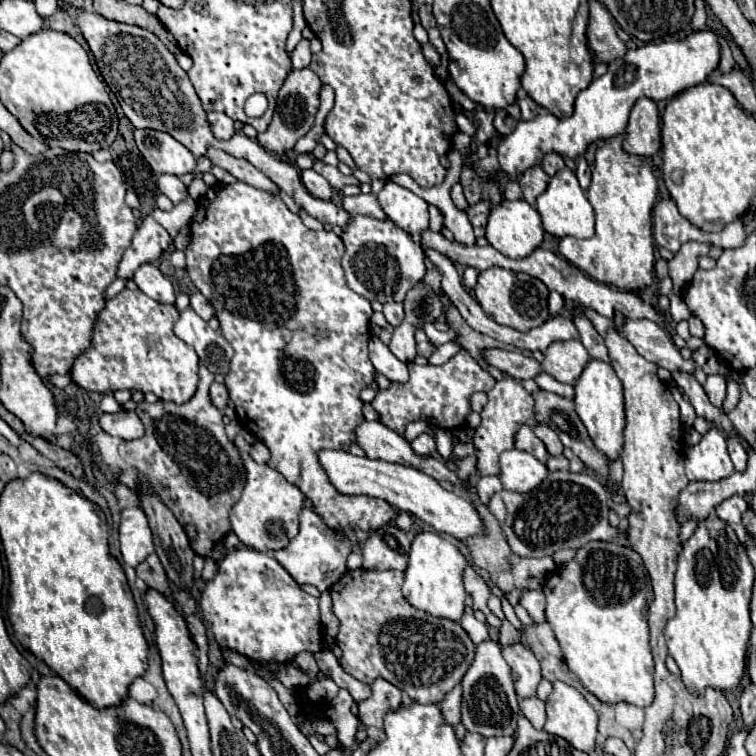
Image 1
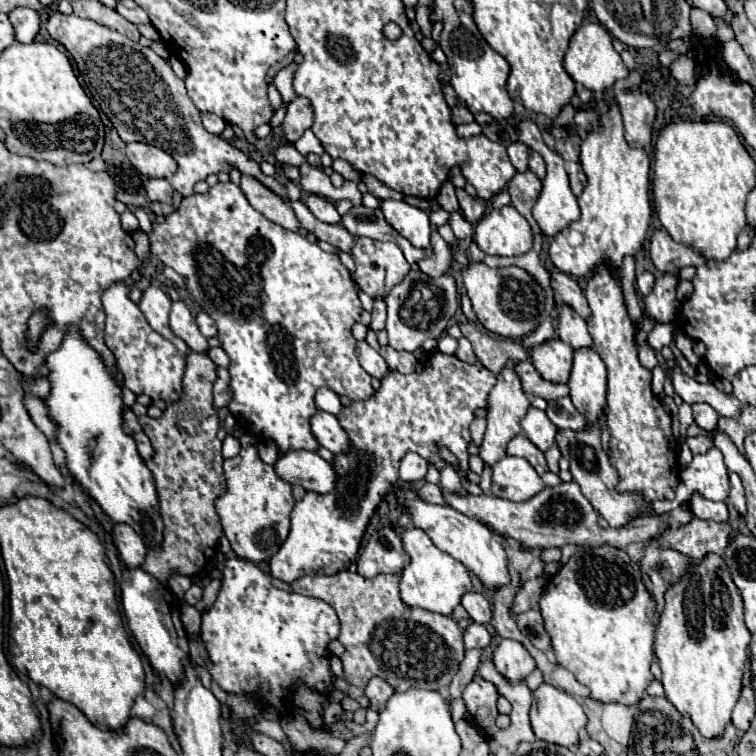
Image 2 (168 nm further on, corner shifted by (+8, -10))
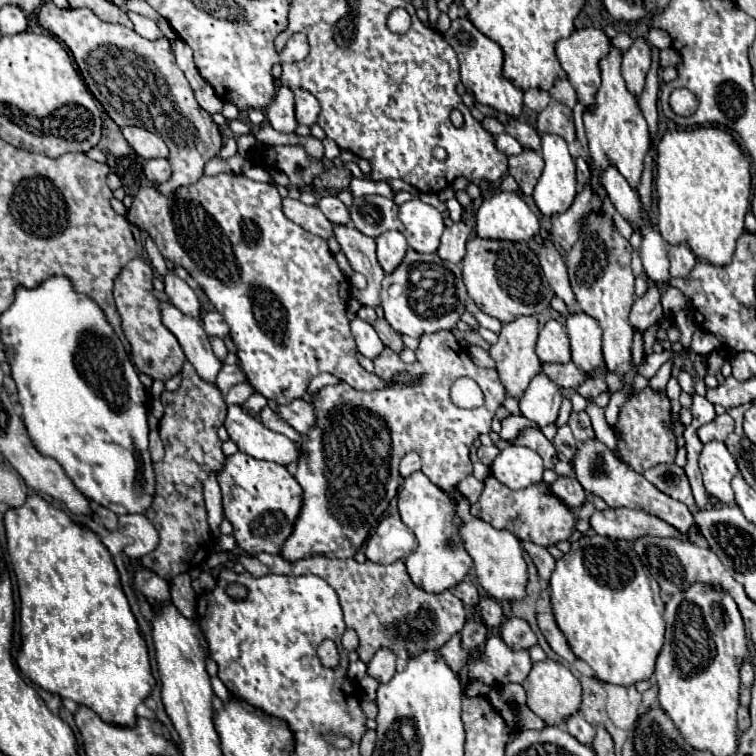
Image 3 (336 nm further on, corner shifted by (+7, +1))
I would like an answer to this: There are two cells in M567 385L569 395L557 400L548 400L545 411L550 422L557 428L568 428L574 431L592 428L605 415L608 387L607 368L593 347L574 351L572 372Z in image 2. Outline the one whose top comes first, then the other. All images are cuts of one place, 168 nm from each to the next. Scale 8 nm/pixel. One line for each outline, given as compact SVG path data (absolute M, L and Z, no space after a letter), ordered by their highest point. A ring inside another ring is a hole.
M593 347L574 351L567 385L577 412L584 416L587 429L592 428L605 415L608 387L607 368Z
M569 395L557 398L557 400L548 400L548 407L545 411L550 422L557 428L568 428L574 431L587 429L584 416L577 412Z

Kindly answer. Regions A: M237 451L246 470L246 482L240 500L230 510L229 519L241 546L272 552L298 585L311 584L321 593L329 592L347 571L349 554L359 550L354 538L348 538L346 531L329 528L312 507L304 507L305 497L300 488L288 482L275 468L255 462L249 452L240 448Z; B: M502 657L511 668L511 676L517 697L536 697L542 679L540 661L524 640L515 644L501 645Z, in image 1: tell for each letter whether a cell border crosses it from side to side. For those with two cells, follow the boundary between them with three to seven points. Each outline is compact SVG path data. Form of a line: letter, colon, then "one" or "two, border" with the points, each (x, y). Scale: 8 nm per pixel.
A: two, border (303, 506), (298, 514), (297, 532), (286, 545), (272, 552)
B: one

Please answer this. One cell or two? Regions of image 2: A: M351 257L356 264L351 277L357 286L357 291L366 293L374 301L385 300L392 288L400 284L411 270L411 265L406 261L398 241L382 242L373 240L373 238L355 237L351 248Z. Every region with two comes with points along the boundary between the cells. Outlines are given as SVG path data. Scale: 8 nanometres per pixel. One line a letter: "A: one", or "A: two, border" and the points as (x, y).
A: one

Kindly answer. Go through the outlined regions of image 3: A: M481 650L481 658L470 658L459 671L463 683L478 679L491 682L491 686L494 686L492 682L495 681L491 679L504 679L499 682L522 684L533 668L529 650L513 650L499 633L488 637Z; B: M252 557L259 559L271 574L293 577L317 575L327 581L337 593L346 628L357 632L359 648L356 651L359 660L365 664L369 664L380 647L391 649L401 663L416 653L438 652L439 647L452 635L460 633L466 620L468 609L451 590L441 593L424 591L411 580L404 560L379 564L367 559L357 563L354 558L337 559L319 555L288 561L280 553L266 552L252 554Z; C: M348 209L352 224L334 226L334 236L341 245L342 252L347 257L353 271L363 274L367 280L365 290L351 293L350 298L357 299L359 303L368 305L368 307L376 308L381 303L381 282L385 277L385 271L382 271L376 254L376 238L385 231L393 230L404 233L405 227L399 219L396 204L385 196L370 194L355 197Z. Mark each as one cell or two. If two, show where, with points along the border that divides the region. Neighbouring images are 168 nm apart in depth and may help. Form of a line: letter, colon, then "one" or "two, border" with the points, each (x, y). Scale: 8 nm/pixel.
A: one
B: one
C: two, border (352, 224), (365, 234), (375, 238)

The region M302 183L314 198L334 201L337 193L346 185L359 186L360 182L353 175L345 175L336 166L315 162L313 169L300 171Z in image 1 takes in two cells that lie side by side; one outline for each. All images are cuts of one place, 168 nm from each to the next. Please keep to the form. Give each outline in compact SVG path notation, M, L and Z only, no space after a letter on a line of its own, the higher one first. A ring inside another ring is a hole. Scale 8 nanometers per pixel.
M315 162L313 169L318 174L321 174L327 182L330 183L330 187L337 193L340 193L341 188L346 185L359 186L360 182L353 175L345 175L336 166L324 164L322 162Z
M306 169L300 171L302 183L304 183L304 187L308 189L308 193L312 194L314 198L319 198L324 201L334 201L337 192L330 187L330 183L326 181L326 179L315 172L314 169Z

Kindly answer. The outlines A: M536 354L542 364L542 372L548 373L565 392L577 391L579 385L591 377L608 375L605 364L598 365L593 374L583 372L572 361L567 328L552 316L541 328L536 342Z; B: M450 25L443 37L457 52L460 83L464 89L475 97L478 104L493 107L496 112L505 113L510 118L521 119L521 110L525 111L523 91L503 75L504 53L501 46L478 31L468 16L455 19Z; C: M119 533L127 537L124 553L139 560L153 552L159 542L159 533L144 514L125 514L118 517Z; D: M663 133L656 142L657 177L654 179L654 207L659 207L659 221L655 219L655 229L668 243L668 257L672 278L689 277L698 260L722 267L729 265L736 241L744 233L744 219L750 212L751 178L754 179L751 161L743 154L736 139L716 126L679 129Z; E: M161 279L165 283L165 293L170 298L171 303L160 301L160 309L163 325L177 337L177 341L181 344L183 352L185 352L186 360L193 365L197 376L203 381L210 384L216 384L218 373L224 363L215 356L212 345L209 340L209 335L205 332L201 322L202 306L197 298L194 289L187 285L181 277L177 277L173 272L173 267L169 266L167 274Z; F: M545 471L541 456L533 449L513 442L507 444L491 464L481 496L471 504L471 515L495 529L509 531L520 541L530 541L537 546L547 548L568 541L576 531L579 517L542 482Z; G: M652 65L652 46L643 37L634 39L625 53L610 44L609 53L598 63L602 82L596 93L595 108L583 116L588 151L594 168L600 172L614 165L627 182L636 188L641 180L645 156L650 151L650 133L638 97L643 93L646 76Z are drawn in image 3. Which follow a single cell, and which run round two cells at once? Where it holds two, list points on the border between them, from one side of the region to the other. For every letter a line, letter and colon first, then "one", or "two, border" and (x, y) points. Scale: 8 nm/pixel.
A: two, border (571, 360), (564, 363), (542, 364)
B: one
C: one
D: two, border (668, 245), (684, 244), (697, 260)
E: two, border (170, 303), (192, 318), (200, 320)
F: two, border (490, 474), (513, 489), (541, 482)
G: two, border (622, 53), (619, 68), (622, 78), (626, 87), (637, 97)

